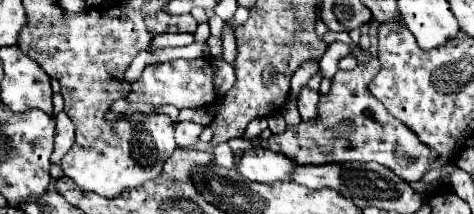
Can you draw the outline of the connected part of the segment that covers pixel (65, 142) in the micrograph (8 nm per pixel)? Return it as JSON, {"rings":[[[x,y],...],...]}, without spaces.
{"rings":[[[59,113],[55,121],[57,121],[57,131],[55,131],[55,151],[51,155],[51,163],[59,165],[61,159],[73,147],[73,123],[65,113]]]}

